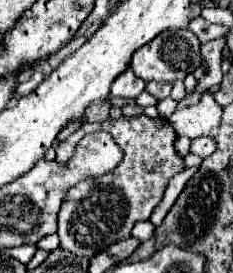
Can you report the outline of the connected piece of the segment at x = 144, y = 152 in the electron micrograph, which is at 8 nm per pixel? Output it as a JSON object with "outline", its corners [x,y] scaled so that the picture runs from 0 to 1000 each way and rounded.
{"outline":[[[627,421],[575,436],[515,429],[498,443],[464,436],[421,458],[361,451],[292,509],[249,524],[240,582],[275,597],[292,575],[318,568],[326,524],[369,487],[403,487],[412,473],[464,480],[489,502],[498,531],[532,553],[532,582],[464,641],[343,663],[292,700],[283,729],[266,736],[249,780],[249,861],[266,883],[258,905],[343,941],[395,941],[421,919],[472,905],[481,890],[549,875],[584,810],[644,802],[661,758],[695,736],[730,648],[790,619],[790,582],[747,546],[755,487],[730,451],[712,436],[644,436]]]}

